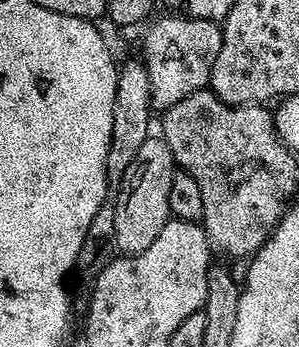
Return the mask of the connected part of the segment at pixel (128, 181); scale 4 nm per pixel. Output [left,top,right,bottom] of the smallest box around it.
[114,135,175,255]

